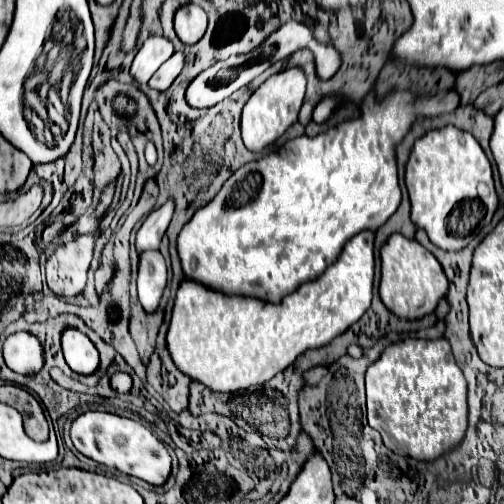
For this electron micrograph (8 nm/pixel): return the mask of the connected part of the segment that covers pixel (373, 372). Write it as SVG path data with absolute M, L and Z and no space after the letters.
M406 338L388 346L382 356L366 370L366 408L368 424L380 432L384 444L414 460L436 460L456 448L466 432L468 406L466 406L466 380L458 368L450 342L446 338Z

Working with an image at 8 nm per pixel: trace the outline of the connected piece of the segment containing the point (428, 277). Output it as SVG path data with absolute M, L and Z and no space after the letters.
M396 232L382 246L380 258L382 258L382 278L380 278L378 292L384 306L394 316L408 318L408 320L416 320L434 312L438 300L444 298L448 292L448 278L440 262L434 258L434 254L428 252L416 240L408 240Z

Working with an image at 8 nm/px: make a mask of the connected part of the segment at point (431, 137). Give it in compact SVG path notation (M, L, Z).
M456 126L428 130L422 138L414 142L406 164L406 188L412 204L412 222L418 228L424 228L428 238L442 250L462 250L464 246L468 246L468 242L480 232L480 228L490 224L498 208L492 168L484 150L470 132L464 132Z

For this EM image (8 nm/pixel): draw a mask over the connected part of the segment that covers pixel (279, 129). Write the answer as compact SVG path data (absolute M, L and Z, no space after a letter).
M288 68L276 76L270 76L246 102L242 110L242 140L250 152L262 152L274 140L278 140L296 120L306 92L306 76L300 68Z

